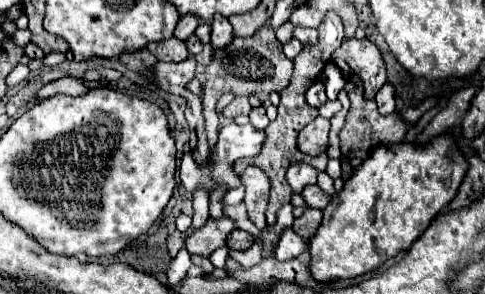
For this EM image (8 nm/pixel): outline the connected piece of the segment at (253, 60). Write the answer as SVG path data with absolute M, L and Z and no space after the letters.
M264 24L250 38L234 38L232 44L228 44L226 48L212 50L210 64L204 68L204 100L202 100L210 148L218 140L218 118L214 118L216 116L214 106L222 94L228 92L232 96L256 96L260 102L266 102L270 92L280 92L288 86L290 76L292 76L292 60L284 56L282 44L278 44L270 24Z

